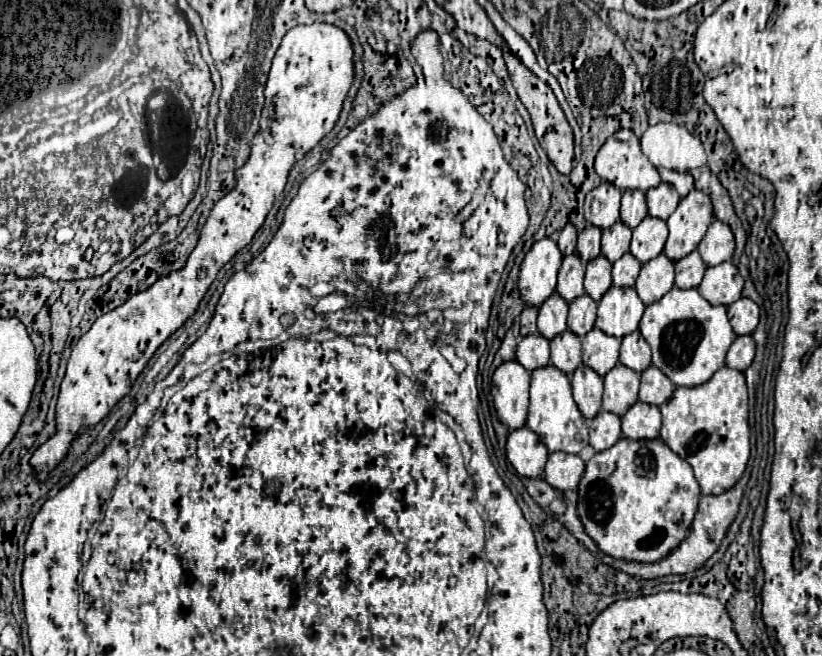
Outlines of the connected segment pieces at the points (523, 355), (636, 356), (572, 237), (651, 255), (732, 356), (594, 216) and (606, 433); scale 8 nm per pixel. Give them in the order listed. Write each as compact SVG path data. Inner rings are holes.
M539 333L525 335L517 345L517 361L525 365L527 371L549 365L549 341Z
M633 331L633 333L629 333L629 335L623 337L619 363L631 367L637 373L645 371L651 365L651 349L649 349L649 343L641 337L639 331Z
M567 223L567 225L563 227L557 243L559 243L559 249L561 249L563 255L573 253L573 251L575 251L575 243L577 243L577 229L575 229L575 225Z
M645 217L635 229L633 229L633 239L631 239L631 253L641 261L647 263L655 259L667 241L667 223L657 217Z
M737 335L727 351L725 365L731 369L737 369L737 371L745 371L751 365L753 357L755 357L753 337L751 335Z
M603 181L585 197L587 223L607 229L615 221L619 221L619 201L621 201L621 191L613 183Z
M599 411L593 419L587 421L589 425L589 443L595 451L609 449L621 437L621 417L609 411Z

